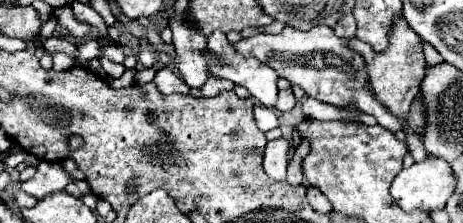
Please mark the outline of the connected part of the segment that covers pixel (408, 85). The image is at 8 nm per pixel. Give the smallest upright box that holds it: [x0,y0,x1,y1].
[348,18,426,120]

